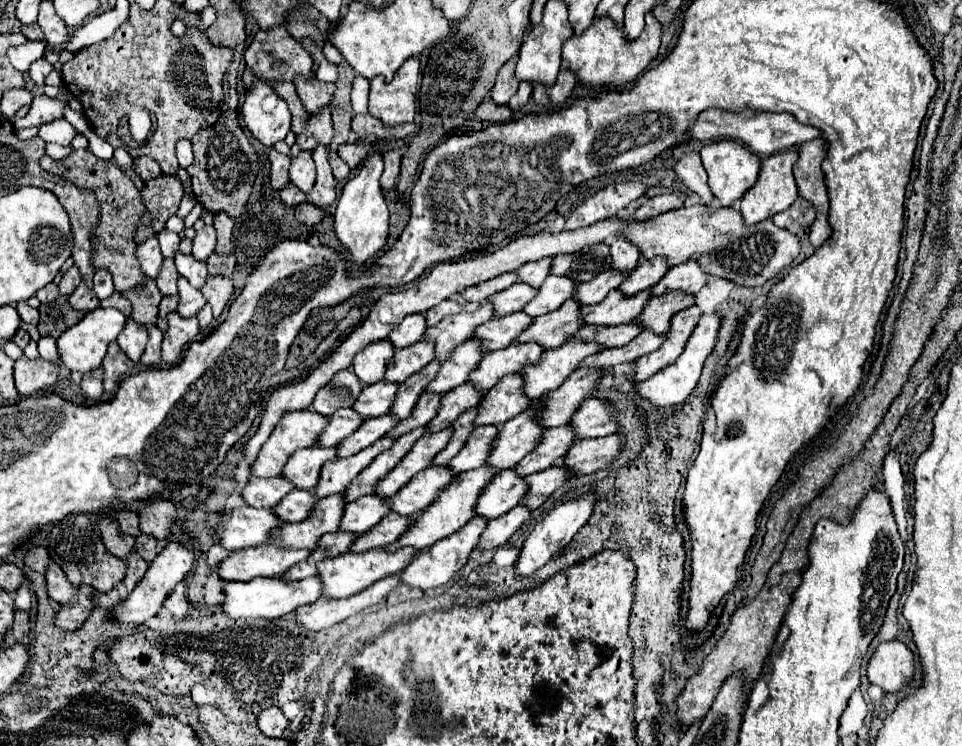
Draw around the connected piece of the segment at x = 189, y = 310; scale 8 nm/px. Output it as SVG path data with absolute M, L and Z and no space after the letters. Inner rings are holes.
M182 276L178 278L178 296L180 296L178 314L180 314L182 318L192 318L192 316L196 316L196 314L204 308L204 304L206 304L202 292L196 290L196 288L192 288L192 286L188 284L188 280L182 278Z

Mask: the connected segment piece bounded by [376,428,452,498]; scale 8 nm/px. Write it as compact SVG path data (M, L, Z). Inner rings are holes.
M446 428L442 432L426 434L422 436L414 448L402 458L402 462L378 484L376 494L378 496L394 496L402 486L406 486L418 472L428 468L438 452L446 448L446 444L452 438L452 428Z

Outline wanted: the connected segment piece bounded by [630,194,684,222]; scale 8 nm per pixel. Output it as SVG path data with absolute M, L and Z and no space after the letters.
M662 194L662 196L654 196L654 198L648 198L634 214L632 214L632 222L646 222L650 220L652 216L660 216L660 214L666 214L670 210L676 210L676 208L682 208L684 206L684 200L676 194Z

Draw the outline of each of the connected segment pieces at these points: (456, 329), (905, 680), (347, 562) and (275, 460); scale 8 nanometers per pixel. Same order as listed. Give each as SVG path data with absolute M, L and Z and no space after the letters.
M486 302L474 312L460 312L454 316L446 316L446 320L442 320L442 324L428 328L426 338L434 340L438 344L436 360L440 360L440 362L448 360L456 346L474 338L476 328L482 326L486 320L494 318L494 312L496 312L494 304Z
M882 642L868 662L868 680L886 692L898 692L914 678L914 654L900 642Z
M374 548L374 550L360 552L360 554L346 552L342 556L326 558L326 560L322 560L322 564L318 564L318 576L322 576L322 582L326 582L324 596L330 596L330 598L354 596L354 594L362 592L364 588L368 588L370 584L374 584L376 580L380 580L382 576L402 572L402 568L406 568L406 564L410 564L410 560L414 560L414 556L418 556L420 552L424 552L424 550L400 548L398 552L388 552L382 548Z
M306 410L306 412L288 412L280 422L278 428L274 428L274 432L270 434L270 440L266 440L266 444L262 446L262 452L258 454L254 466L252 466L252 474L254 476L262 476L262 478L272 478L272 476L282 476L282 470L288 462L288 458L302 448L310 448L318 444L318 436L324 432L324 428L328 426L328 418Z

